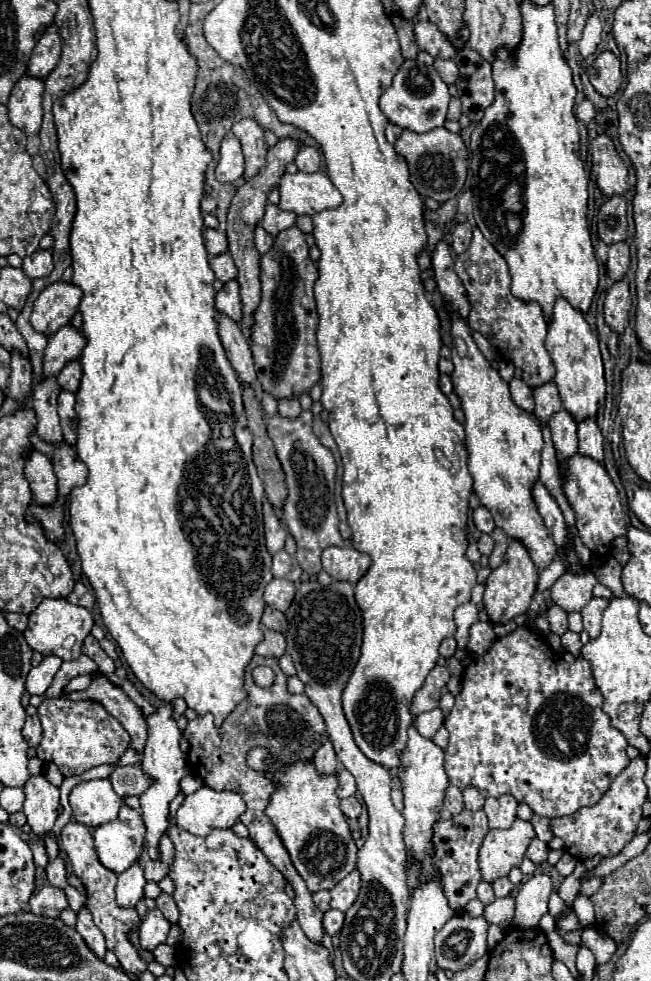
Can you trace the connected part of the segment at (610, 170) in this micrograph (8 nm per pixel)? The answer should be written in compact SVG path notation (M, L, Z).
M598 135L590 143L592 151L592 173L604 195L622 195L628 183L628 169L608 135Z

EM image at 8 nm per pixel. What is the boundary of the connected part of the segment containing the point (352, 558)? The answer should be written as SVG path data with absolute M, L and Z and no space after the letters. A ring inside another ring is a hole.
M328 547L322 553L322 567L336 581L348 581L354 585L370 565L370 555L360 553L354 547Z

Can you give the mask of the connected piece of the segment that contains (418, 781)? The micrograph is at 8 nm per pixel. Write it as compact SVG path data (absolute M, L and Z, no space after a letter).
M416 727L408 729L408 745L402 755L402 767L398 769L398 777L402 781L402 791L404 791L404 843L408 851L412 853L414 859L422 861L422 873L434 871L432 867L432 825L438 821L438 813L442 807L444 791L448 787L448 777L444 771L444 751L434 745L434 741L424 739Z

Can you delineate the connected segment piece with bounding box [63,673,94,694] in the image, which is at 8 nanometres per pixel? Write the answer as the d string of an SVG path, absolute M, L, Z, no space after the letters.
M94 673L93 674L88 674L88 675L79 675L75 678L73 678L68 685L66 685L63 689L63 692L66 694L69 694L73 691L83 691L86 690L91 681L92 681L92 677L94 677Z

